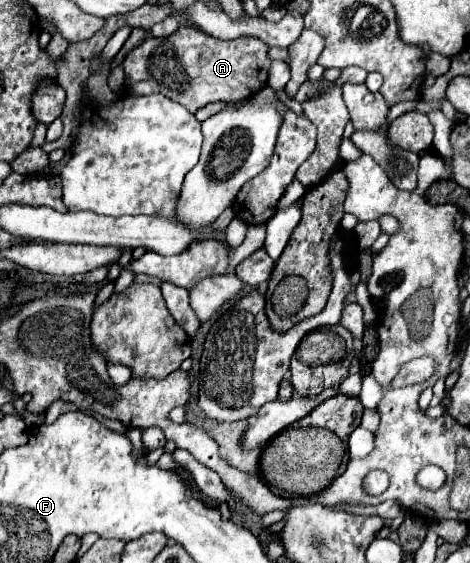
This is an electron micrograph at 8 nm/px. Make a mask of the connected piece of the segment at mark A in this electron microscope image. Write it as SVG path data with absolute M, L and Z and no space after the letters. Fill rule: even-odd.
M182 17L178 33L160 39L148 37L142 45L132 49L124 57L124 71L130 93L162 93L194 113L214 101L238 103L256 95L268 81L270 63L272 59L264 41L254 37L232 41L214 39L194 29L194 25ZM184 73L188 79L184 79Z

